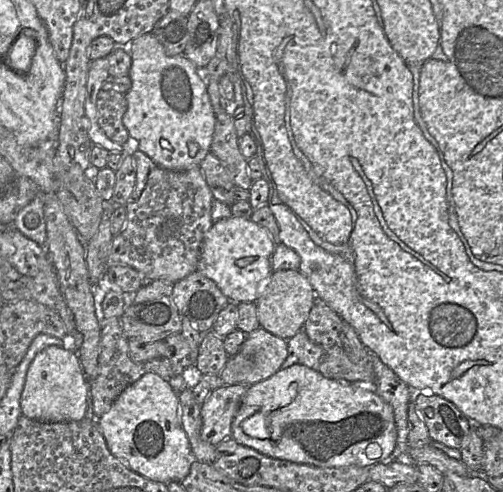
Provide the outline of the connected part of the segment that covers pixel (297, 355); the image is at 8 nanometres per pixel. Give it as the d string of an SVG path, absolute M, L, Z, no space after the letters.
M301 328L287 340L287 357L280 368L284 369L293 364L301 364L318 371L324 352L325 350L313 343L305 330Z

